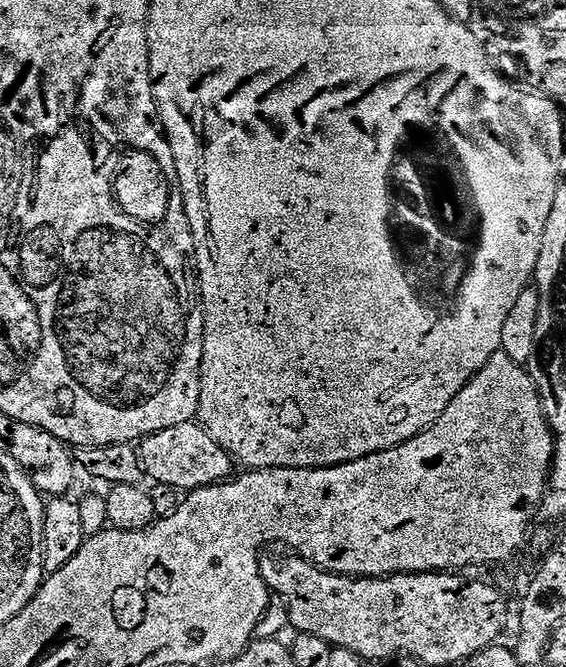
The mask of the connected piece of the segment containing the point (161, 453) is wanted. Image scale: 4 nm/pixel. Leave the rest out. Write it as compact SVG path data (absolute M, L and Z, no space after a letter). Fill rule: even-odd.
M173 422L163 428L157 428L145 435L138 444L139 465L145 477L157 480L160 484L165 484L168 488L184 488L191 490L194 488L204 488L207 484L222 482L233 475L234 461L228 453L213 442L208 436L208 431L199 423L193 422Z

